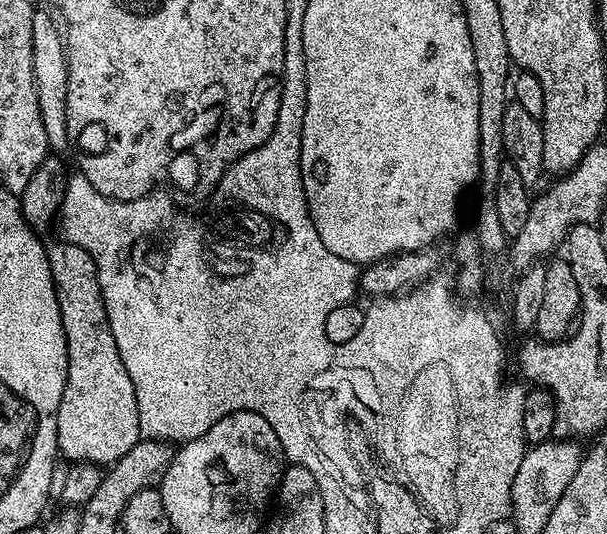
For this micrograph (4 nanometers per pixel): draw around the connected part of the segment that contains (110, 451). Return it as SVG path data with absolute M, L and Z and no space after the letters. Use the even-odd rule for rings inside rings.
M56 239L52 245L48 244L46 251L67 340L67 382L57 411L59 452L64 458L67 456L66 460L71 463L92 461L94 465L110 467L141 439L133 379L129 379L129 371L125 371L125 363L121 363L117 339L113 339L113 331L107 322L107 312L93 259L81 247L62 239Z

